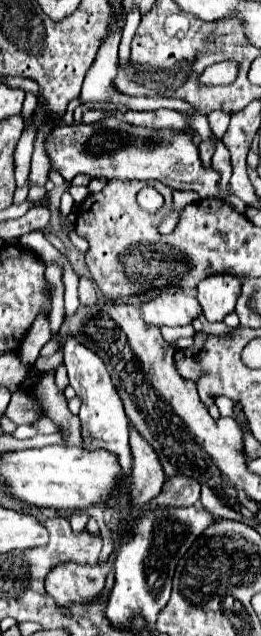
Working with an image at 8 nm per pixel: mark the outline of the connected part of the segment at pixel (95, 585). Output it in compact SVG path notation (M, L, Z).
M109 556L107 562L95 566L65 562L55 566L47 574L45 588L59 606L69 606L73 602L87 602L103 590L105 578L111 570L113 570L113 556Z

